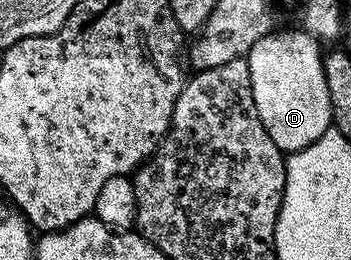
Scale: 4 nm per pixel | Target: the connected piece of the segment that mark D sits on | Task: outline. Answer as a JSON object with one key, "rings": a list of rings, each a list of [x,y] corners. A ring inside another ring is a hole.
{"rings":[[[280,28],[267,34],[246,55],[258,116],[266,132],[270,132],[270,140],[285,152],[295,152],[314,144],[314,140],[321,138],[332,126],[322,43],[304,29],[295,29]]]}

